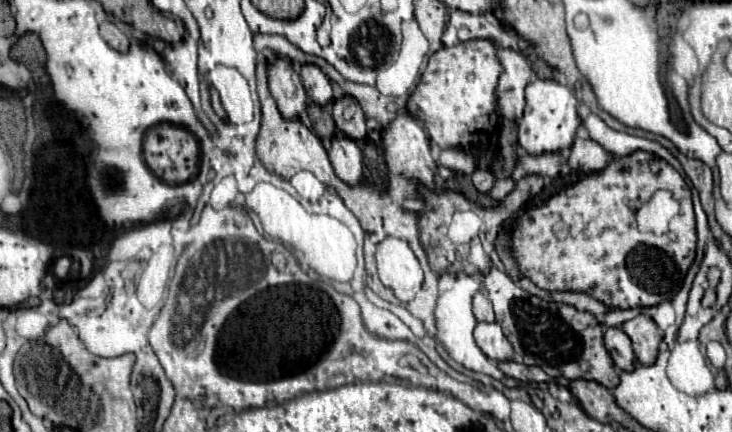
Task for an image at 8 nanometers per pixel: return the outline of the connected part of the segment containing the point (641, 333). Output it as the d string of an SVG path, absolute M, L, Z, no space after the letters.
M639 314L637 318L625 322L621 328L631 338L637 360L641 364L653 364L653 360L657 360L659 344L663 340L663 334L659 332L657 324L649 316Z

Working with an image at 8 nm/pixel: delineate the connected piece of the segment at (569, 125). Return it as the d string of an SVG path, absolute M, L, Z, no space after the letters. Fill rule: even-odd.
M535 80L525 88L527 106L519 124L519 144L529 154L545 154L545 152L563 152L573 146L577 138L577 130L581 128L581 116L575 92L569 86L563 86L555 80Z

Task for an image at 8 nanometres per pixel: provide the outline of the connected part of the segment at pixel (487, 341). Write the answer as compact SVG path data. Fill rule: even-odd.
M479 322L475 328L475 340L477 340L477 346L481 348L481 352L485 356L489 356L489 360L495 360L495 362L513 360L513 346L503 336L501 326L497 322L493 322L493 324Z

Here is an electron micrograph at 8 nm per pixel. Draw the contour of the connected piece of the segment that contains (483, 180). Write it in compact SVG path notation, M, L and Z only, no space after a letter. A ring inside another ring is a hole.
M477 170L477 184L473 184L479 192L489 192L493 186L491 170Z

